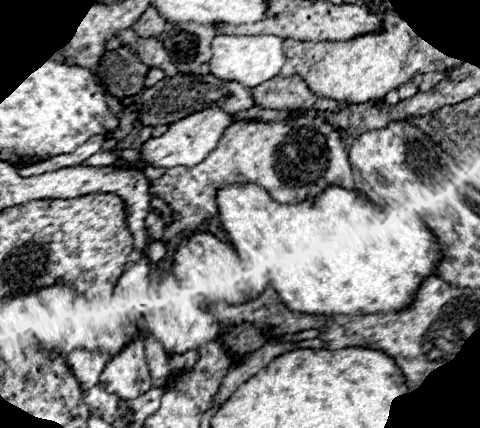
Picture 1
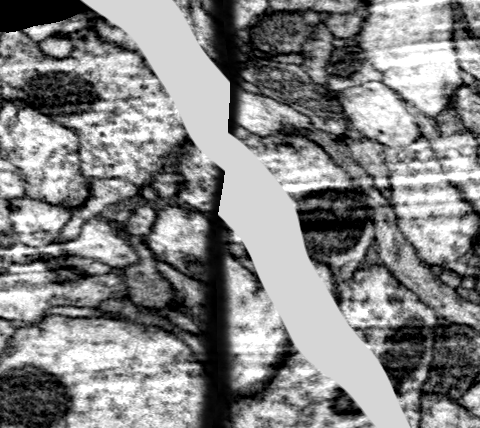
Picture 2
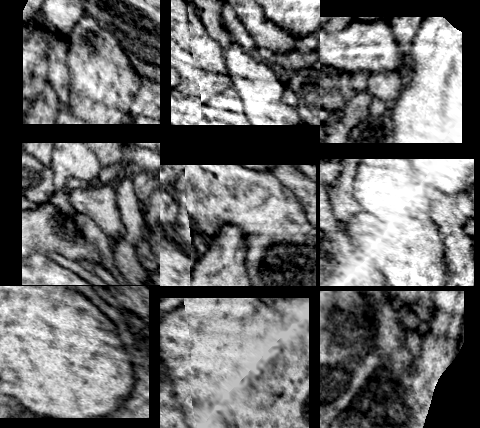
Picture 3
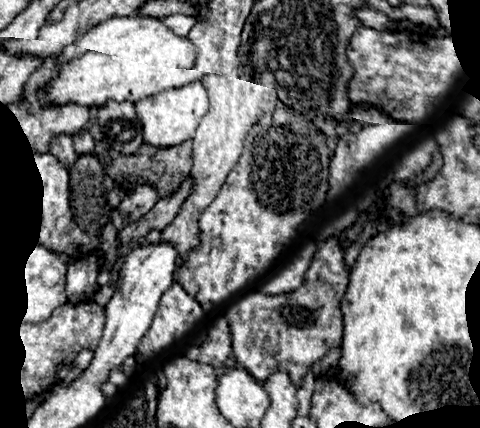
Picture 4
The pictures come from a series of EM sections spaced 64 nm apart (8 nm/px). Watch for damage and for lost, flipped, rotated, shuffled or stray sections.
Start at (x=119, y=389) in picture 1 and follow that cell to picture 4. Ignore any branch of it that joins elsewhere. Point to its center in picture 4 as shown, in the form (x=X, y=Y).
(x=243, y=396)

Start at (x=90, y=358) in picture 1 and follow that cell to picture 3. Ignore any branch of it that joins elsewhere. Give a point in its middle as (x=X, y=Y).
(x=60, y=77)

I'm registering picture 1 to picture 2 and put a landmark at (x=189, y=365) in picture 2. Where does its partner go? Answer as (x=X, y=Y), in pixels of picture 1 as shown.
(x=316, y=357)

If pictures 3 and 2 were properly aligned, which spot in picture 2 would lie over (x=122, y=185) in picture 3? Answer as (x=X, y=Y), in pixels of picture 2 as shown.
(x=105, y=216)

